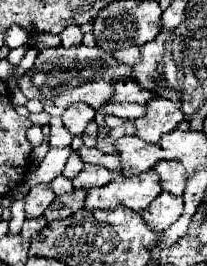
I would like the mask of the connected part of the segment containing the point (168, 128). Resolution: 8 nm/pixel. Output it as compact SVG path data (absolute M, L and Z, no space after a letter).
M161 96L151 100L151 108L147 108L147 116L143 120L135 120L137 136L149 144L155 144L163 134L173 132L183 120L181 106L183 100L171 102Z

